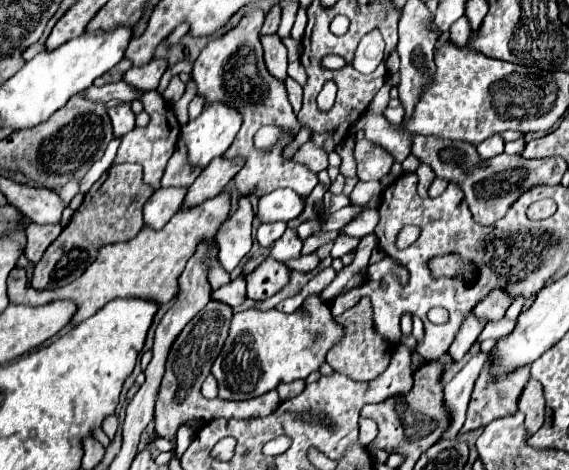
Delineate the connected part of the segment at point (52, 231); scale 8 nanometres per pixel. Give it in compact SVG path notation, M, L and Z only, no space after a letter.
M30 224L28 226L28 246L24 256L28 258L30 264L38 264L38 260L42 258L42 254L46 252L46 248L60 236L62 226L60 224Z

